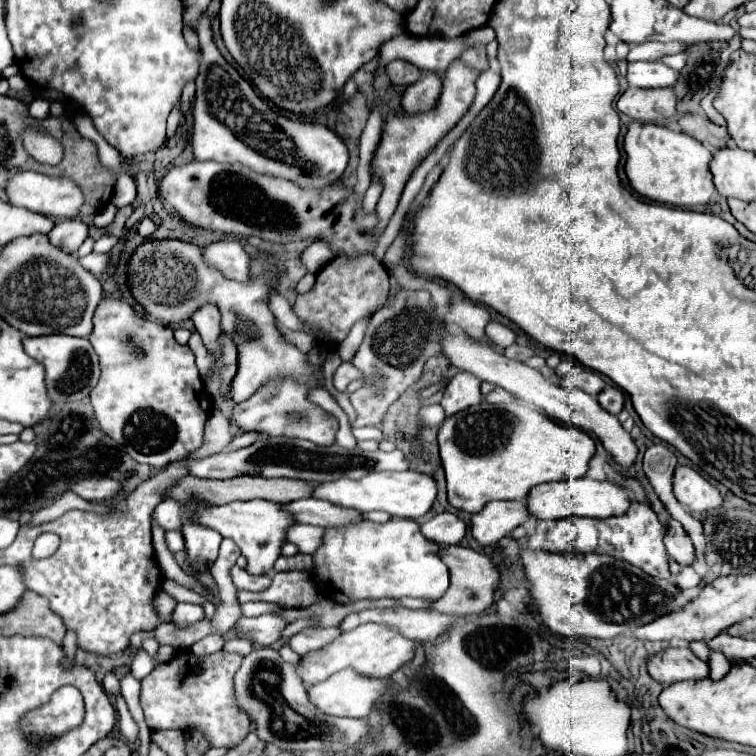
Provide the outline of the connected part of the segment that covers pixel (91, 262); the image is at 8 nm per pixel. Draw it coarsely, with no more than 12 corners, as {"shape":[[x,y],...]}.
{"shape":[[90,252],[80,264],[94,276],[106,274],[110,254]]}

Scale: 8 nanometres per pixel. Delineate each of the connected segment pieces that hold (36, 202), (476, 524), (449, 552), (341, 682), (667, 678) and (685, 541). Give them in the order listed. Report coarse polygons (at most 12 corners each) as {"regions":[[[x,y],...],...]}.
{"regions":[[[18,172],[14,206],[76,218],[84,194],[72,178]],[[520,500],[488,502],[472,514],[482,546],[530,518]],[[442,546],[450,588],[432,602],[442,614],[480,614],[500,574],[486,554]],[[342,670],[308,688],[328,716],[366,718],[386,680]],[[688,646],[648,658],[648,674],[660,684],[706,678],[708,664]],[[668,520],[664,546],[682,566],[694,562],[694,546],[682,524]]]}

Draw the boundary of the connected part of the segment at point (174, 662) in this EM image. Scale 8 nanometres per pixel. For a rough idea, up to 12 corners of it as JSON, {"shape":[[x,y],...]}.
{"shape":[[186,650],[142,680],[150,730],[236,746],[250,720],[232,678],[242,656]]}

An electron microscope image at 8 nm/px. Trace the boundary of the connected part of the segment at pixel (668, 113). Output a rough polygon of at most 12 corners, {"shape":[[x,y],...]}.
{"shape":[[628,88],[616,108],[642,122],[676,116],[672,88]]}

